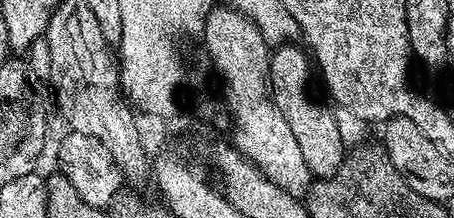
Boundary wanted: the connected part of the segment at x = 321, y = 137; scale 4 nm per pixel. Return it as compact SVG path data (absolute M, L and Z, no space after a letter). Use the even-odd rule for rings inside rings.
M279 45L272 50L269 76L271 100L273 105L277 105L277 109L281 109L312 176L335 175L345 158L345 144L341 137L341 129L337 129L335 111L330 106L327 108L315 103L314 97L311 96L312 56L302 46L301 48L291 46L295 45Z

